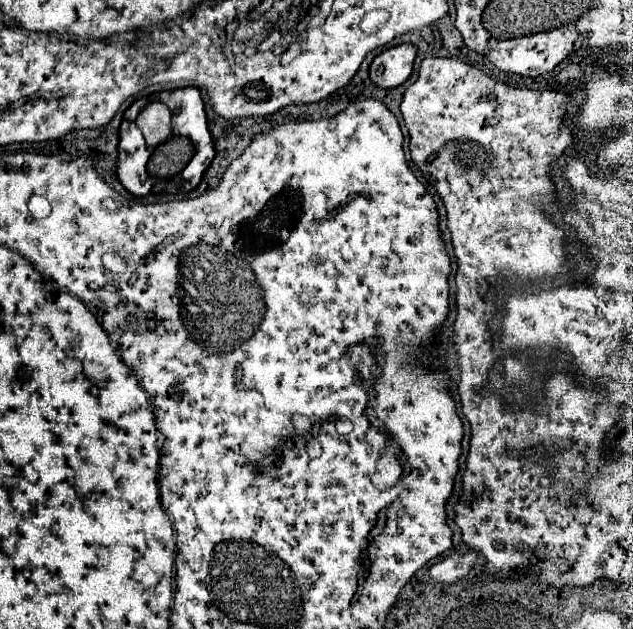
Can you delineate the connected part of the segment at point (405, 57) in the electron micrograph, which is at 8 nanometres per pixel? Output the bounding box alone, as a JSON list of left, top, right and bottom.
[369,44,417,88]

